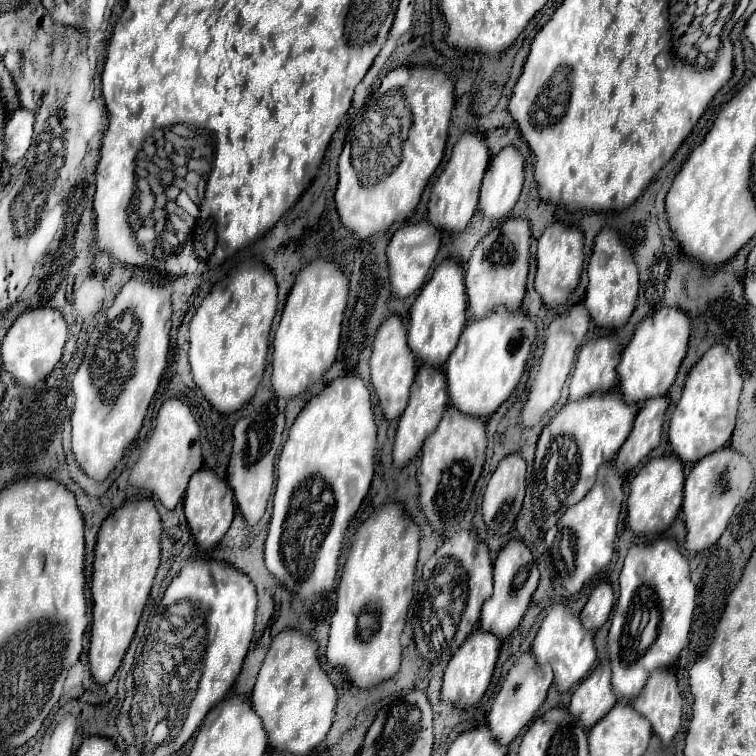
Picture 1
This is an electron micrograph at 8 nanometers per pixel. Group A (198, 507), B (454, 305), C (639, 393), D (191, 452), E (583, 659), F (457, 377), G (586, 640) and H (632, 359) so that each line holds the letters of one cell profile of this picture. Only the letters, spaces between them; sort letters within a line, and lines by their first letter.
A
B
C H
D
E G
F

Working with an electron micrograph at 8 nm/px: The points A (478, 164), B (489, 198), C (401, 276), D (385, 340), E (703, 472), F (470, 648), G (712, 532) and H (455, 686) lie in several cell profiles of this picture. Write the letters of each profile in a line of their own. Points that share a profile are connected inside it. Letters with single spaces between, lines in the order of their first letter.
A
B
C
D
E G
F H

